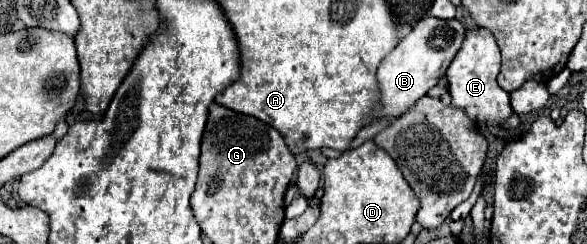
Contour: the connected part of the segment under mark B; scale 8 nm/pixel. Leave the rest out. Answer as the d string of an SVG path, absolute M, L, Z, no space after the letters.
M423 17L407 37L381 61L377 69L377 81L381 89L381 103L385 105L383 117L401 117L407 113L417 99L421 99L431 87L445 77L447 67L459 53L465 41L465 25L457 19L435 19Z

